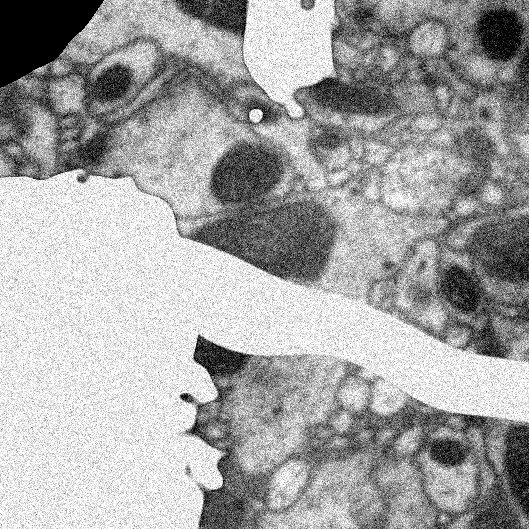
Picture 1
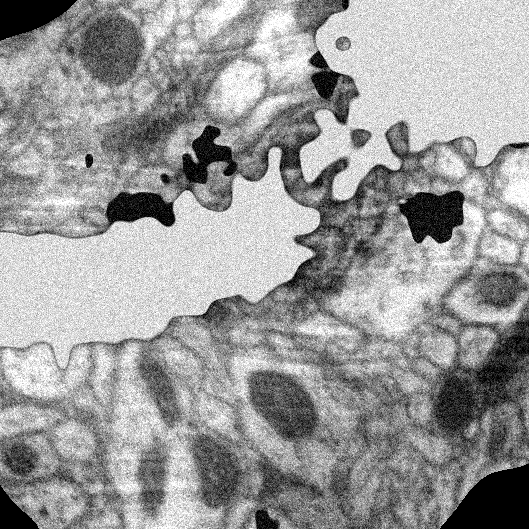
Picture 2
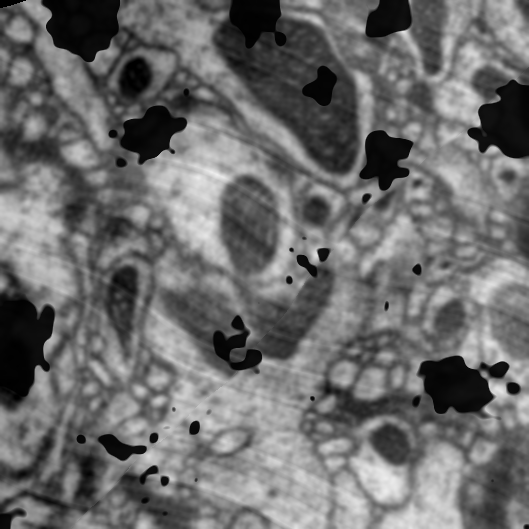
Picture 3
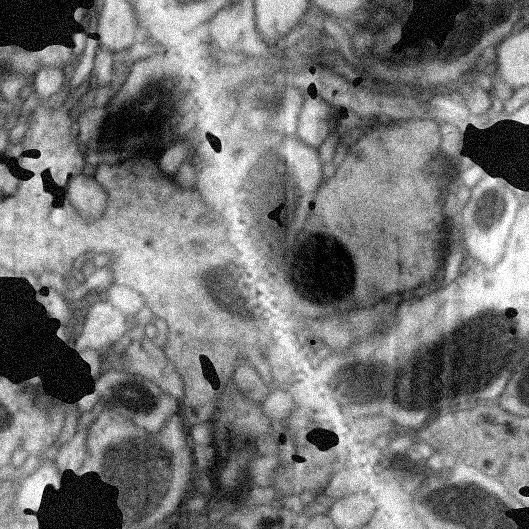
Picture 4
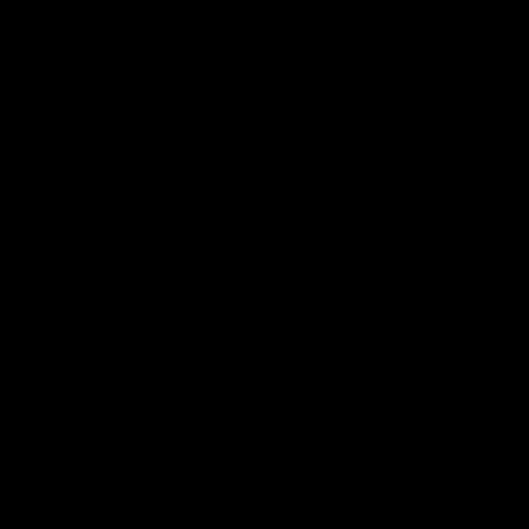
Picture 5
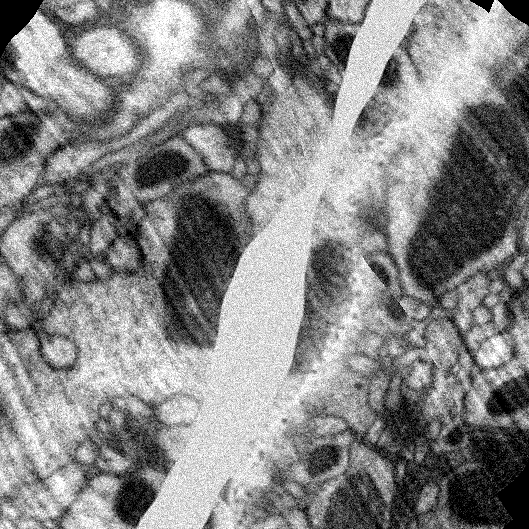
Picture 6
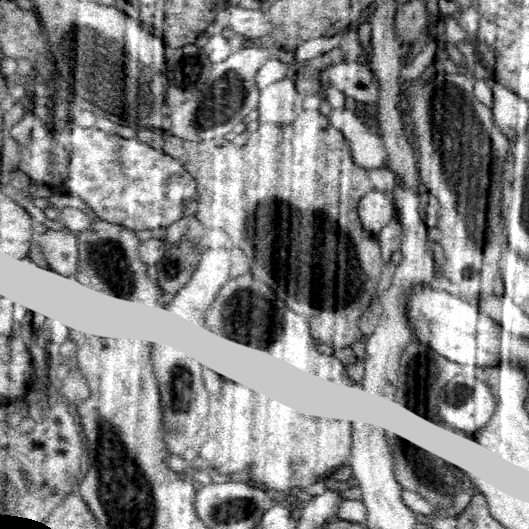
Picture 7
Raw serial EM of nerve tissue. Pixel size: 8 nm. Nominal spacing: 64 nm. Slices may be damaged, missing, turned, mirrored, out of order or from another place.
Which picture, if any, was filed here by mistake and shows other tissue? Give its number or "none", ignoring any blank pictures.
2

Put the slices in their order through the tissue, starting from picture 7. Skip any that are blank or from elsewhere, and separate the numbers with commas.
7, 1, 4, 6, 3

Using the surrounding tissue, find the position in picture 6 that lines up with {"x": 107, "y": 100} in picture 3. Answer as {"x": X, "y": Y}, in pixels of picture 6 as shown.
{"x": 317, "y": 27}

